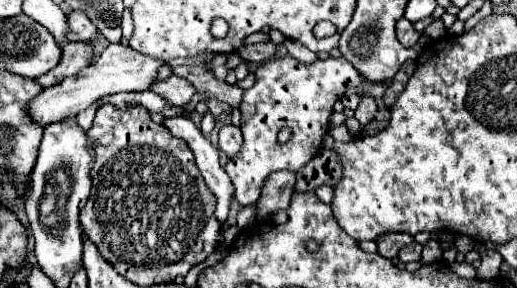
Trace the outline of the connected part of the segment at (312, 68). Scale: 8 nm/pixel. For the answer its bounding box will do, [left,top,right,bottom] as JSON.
[225,55,365,205]

